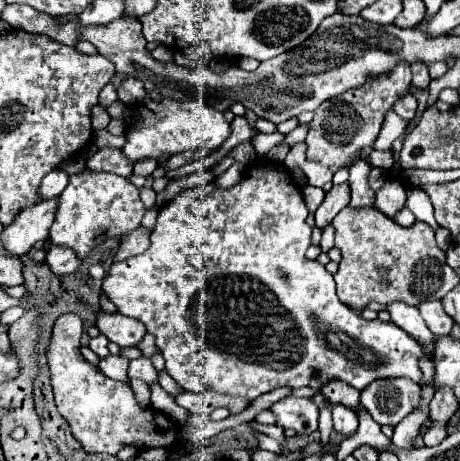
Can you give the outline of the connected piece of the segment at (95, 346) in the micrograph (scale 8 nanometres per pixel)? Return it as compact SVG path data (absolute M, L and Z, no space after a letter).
M99 334L95 338L91 338L89 342L89 348L99 356L99 358L105 358L109 356L109 350L107 350L107 344L109 344L109 338L105 334Z

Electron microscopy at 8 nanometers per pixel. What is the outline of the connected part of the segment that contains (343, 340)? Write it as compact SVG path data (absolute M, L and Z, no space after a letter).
M267 160L267 162L255 164L245 174L247 176L237 186L227 188L227 190L215 188L209 194L209 198L203 198L203 201L201 201L201 186L189 188L189 190L183 190L181 194L177 194L167 206L163 206L159 210L157 224L151 234L151 246L139 256L133 256L133 258L121 260L121 262L113 262L109 274L103 278L103 290L107 292L109 300L117 306L117 310L123 316L143 322L147 326L147 332L155 334L155 338L157 338L155 344L163 352L165 368L167 368L169 376L183 390L191 390L191 392L213 390L219 394L239 396L245 400L255 400L257 396L271 392L279 386L291 386L291 388L311 386L313 380L315 380L315 388L321 388L327 380L333 380L333 378L339 378L357 390L367 388L371 382L383 380L383 378L411 378L413 382L421 384L421 380L423 380L423 372L419 368L419 358L423 354L421 342L393 322L381 322L381 320L367 322L365 318L353 314L337 298L333 274L329 274L327 268L323 264L319 264L317 260L309 260L305 256L305 250L311 246L311 226L305 222L309 212L303 202L303 194L301 194L297 182L293 180L289 168L279 162Z

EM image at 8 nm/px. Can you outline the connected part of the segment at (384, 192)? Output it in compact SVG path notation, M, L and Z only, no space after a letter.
M391 174L385 182L385 186L375 194L375 208L379 208L383 214L387 214L389 218L393 218L401 208L405 208L405 200L407 200L407 184Z

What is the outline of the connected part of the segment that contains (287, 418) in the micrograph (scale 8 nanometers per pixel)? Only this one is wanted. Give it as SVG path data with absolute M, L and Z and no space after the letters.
M287 396L269 408L277 416L277 426L287 430L293 428L297 434L311 434L317 430L319 408L313 398Z

